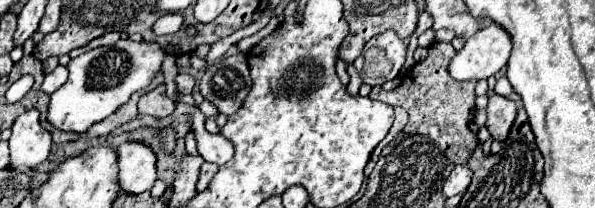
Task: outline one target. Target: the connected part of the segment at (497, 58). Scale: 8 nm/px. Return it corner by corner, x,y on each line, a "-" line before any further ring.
491,23
467,39
465,47
453,57
449,73
457,81
489,79
507,63
511,47
509,33
501,25

